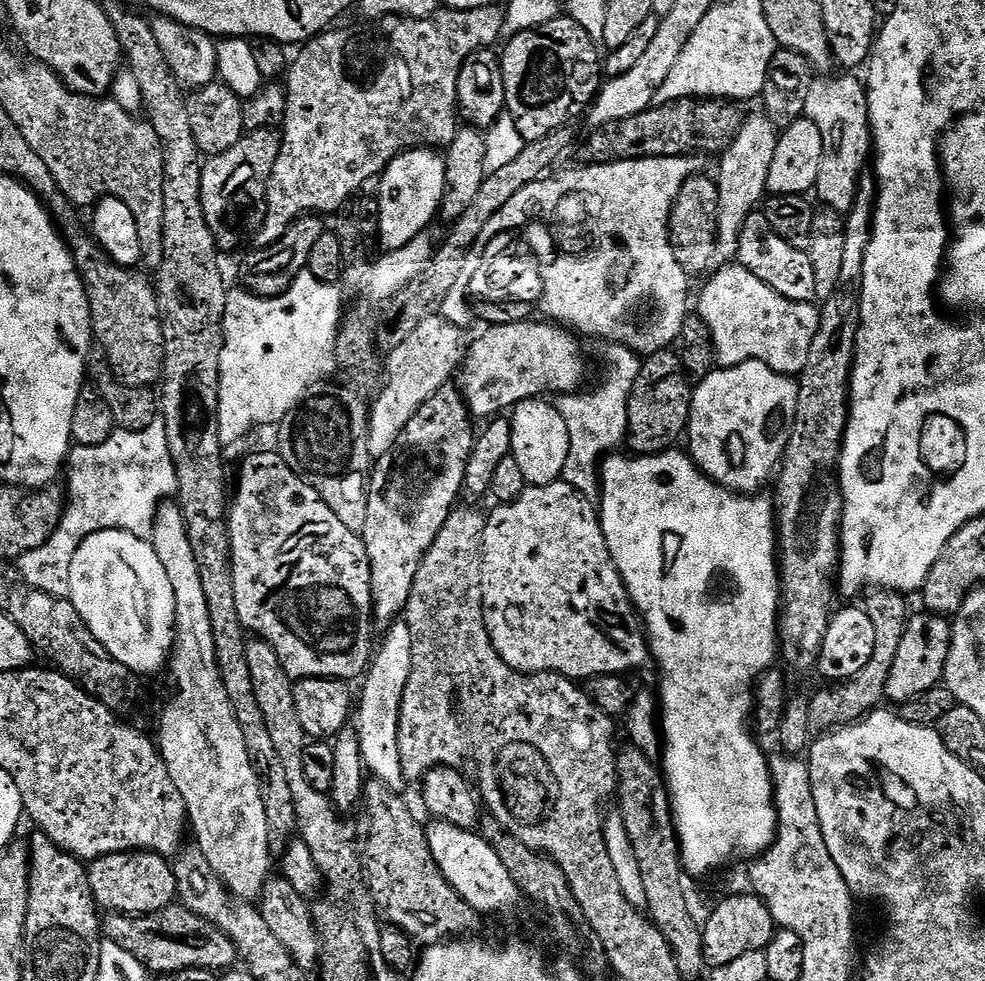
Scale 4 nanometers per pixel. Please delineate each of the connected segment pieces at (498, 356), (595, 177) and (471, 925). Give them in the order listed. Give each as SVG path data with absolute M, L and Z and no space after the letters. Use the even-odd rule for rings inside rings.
M539 323L500 324L467 345L458 384L475 419L495 417L499 408L511 410L523 400L548 394L544 392L572 394L583 385L584 356L576 345L576 336L555 323Z
M651 156L648 159L590 165L590 172L584 170L580 176L582 184L588 184L584 178L592 178L592 190L598 190L598 196L604 200L604 210L598 215L599 222L603 224L602 230L622 240L633 263L632 273L628 276L627 286L616 289L610 284L612 260L604 254L577 259L575 266L568 270L558 260L553 261L550 264L552 280L543 283L536 302L543 319L575 331L619 340L642 358L667 351L679 341L690 312L690 278L674 257L668 224L673 202L681 187L697 171L696 162L691 156ZM649 299L655 304L657 317L650 319L642 330L626 324L624 318L640 302Z
M372 778L363 785L362 808L364 806L364 857L359 858L358 868L368 883L368 892L372 895L371 903L385 916L387 923L404 933L413 941L421 940L421 945L439 944L449 938L464 938L476 934L480 928L482 916L464 901L439 873L428 851L425 831L416 825L410 809L404 805L395 791Z

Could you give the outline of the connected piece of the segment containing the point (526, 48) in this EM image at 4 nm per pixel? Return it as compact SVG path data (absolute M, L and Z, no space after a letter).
M564 14L537 29L522 31L509 37L506 44L498 58L503 76L504 108L525 143L544 138L567 121L565 118L573 107L585 109L595 99L600 85L599 49L584 28L570 16Z

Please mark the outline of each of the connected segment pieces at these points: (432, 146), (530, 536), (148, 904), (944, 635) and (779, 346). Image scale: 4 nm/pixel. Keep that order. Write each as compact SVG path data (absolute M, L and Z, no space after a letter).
M500 6L490 8L471 8L470 10L458 10L457 8L444 8L431 12L426 18L410 20L407 16L382 16L379 20L363 21L358 26L348 28L328 28L320 33L315 43L308 42L299 49L300 52L289 63L286 69L286 91L284 93L285 106L282 113L284 120L284 132L279 133L280 149L272 167L272 173L268 175L266 191L268 191L268 213L256 232L256 248L270 247L272 243L278 242L287 232L287 228L302 216L309 214L335 214L339 213L344 203L363 186L367 180L375 181L384 167L396 156L404 152L413 152L416 148L427 148L429 150L444 150L454 142L458 131L458 109L456 106L456 87L458 86L458 74L466 58L470 54L493 47L496 39L501 39L503 30L505 9Z
M563 478L555 480L552 484L537 484L535 486L525 487L524 493L516 500L511 500L509 504L502 504L493 507L493 512L490 511L486 516L486 523L484 525L484 530L479 542L479 567L478 567L478 583L480 582L480 596L478 592L478 600L482 605L482 628L488 631L488 636L492 641L490 641L490 647L497 657L500 656L503 663L510 668L513 668L516 672L527 672L529 674L539 674L541 672L550 672L558 676L567 676L569 680L573 682L587 682L596 676L615 676L617 674L625 674L631 668L640 668L644 664L644 659L647 661L649 659L650 653L648 651L648 642L646 639L646 633L642 627L642 621L635 608L632 607L632 602L628 598L628 592L624 588L624 580L620 577L620 571L617 570L615 562L612 560L612 555L610 550L606 546L606 538L604 537L604 531L600 525L600 517L595 511L592 512L588 509L589 501L585 497L580 495L578 490L574 490L569 484L563 480Z
M115 852L87 865L87 886L93 901L108 914L145 916L169 907L178 892L175 871L169 861L155 852Z
M913 615L904 626L901 641L898 642L894 664L890 666L890 676L886 678L885 697L896 704L916 700L923 692L931 690L942 680L942 661L948 656L949 642L952 641L952 625L943 615Z
M724 264L703 288L696 314L708 328L717 363L722 368L732 368L744 361L764 362L780 375L799 375L819 326L819 309L813 304L794 302L782 298L756 275L737 264Z

